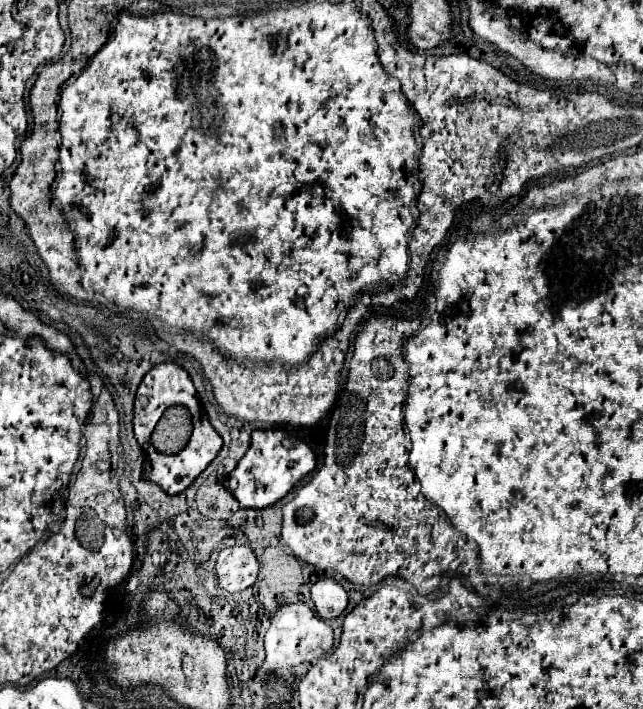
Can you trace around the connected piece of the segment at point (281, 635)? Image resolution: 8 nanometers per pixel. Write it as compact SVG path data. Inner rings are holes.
M302 602L286 604L276 612L276 616L272 618L270 630L266 632L266 638L264 638L266 658L258 666L256 676L260 678L262 684L266 684L268 676L272 676L272 674L278 674L278 672L288 670L292 666L306 664L306 662L322 658L322 654L328 654L332 650L332 644L334 644L334 632L316 612L312 612Z

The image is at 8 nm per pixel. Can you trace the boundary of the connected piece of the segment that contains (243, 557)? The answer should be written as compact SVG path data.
M250 546L224 548L216 560L216 576L226 592L242 592L256 582L258 560Z

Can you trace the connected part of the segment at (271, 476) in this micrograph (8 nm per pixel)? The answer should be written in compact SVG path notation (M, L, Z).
M254 430L248 452L232 472L232 478L236 478L238 482L232 494L244 508L260 510L272 506L274 502L284 498L298 480L310 474L314 466L316 466L316 456L304 440L294 436L288 438L288 434L280 430Z

